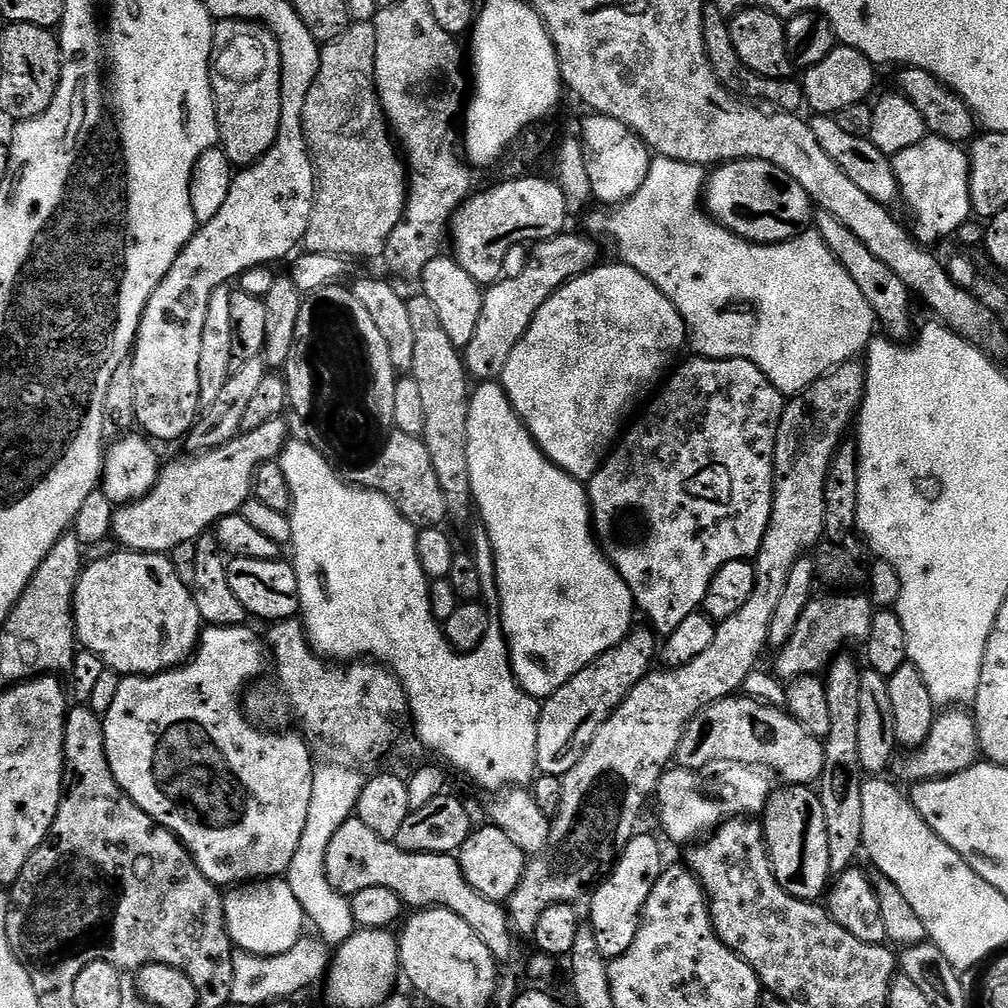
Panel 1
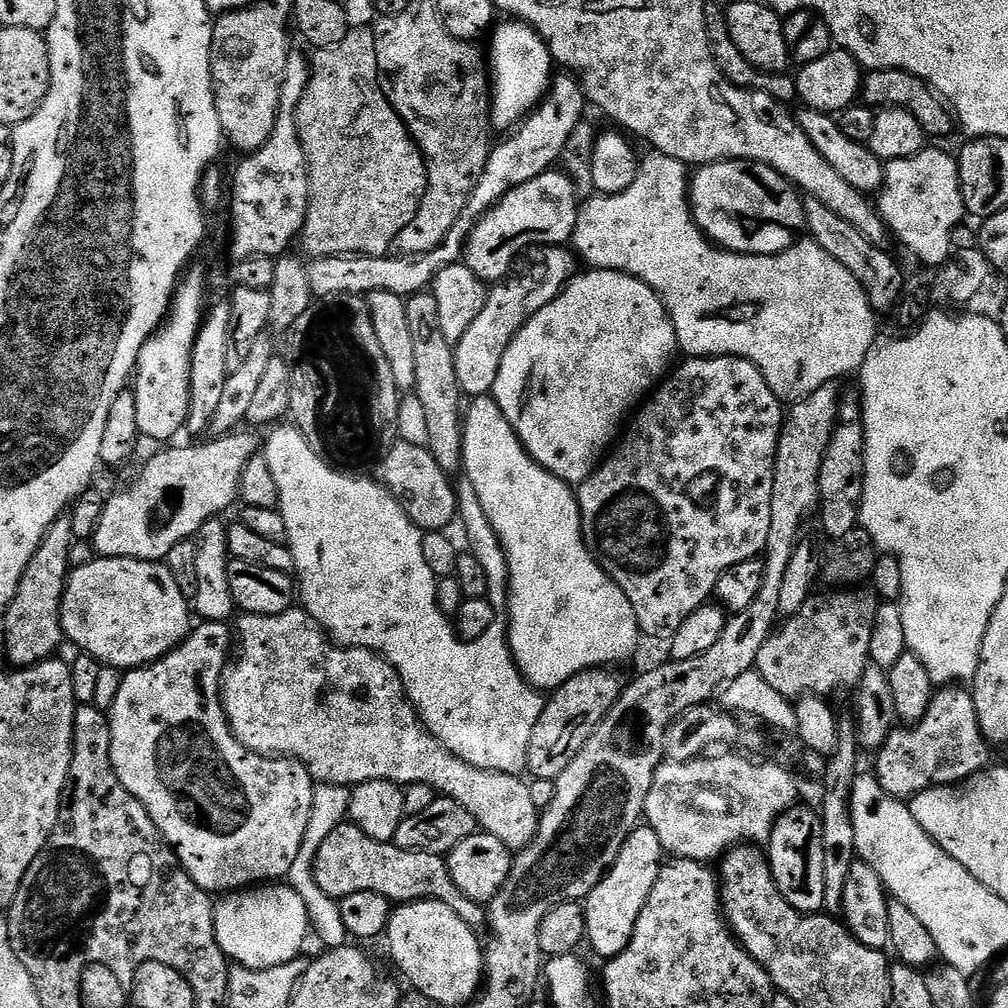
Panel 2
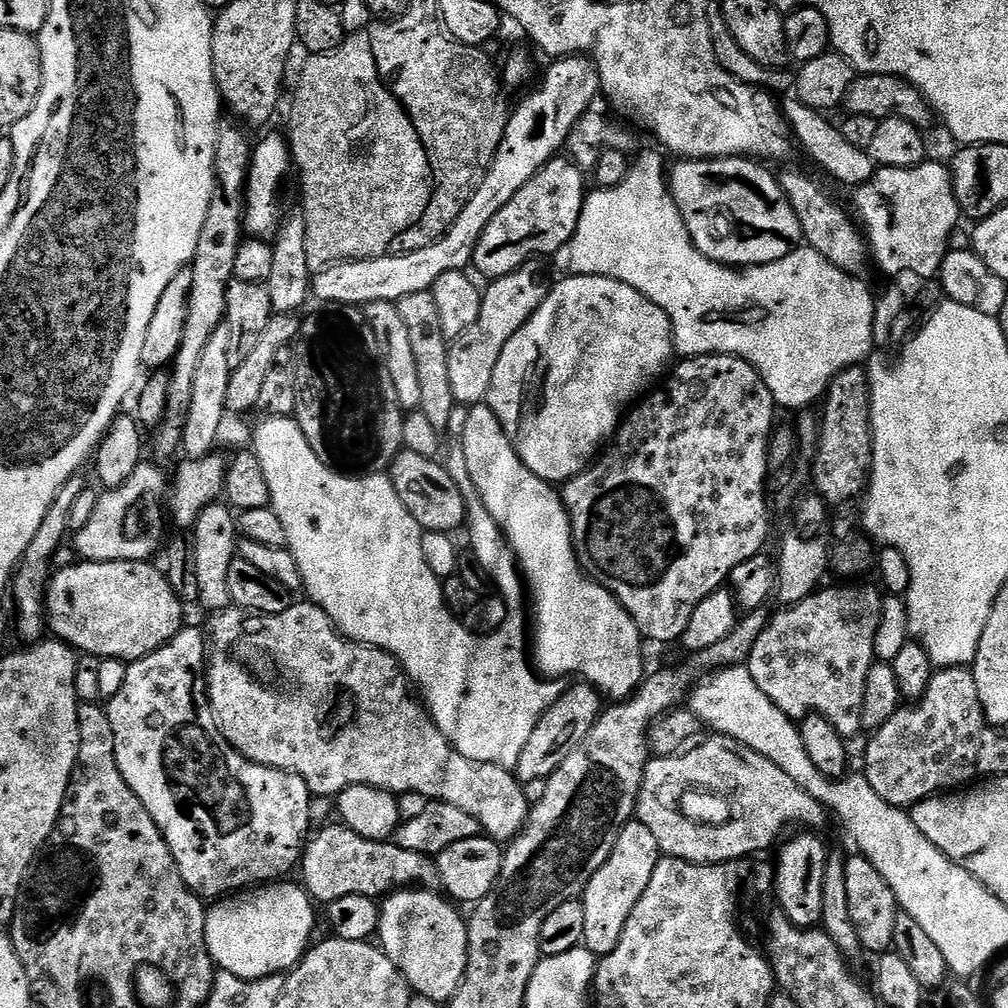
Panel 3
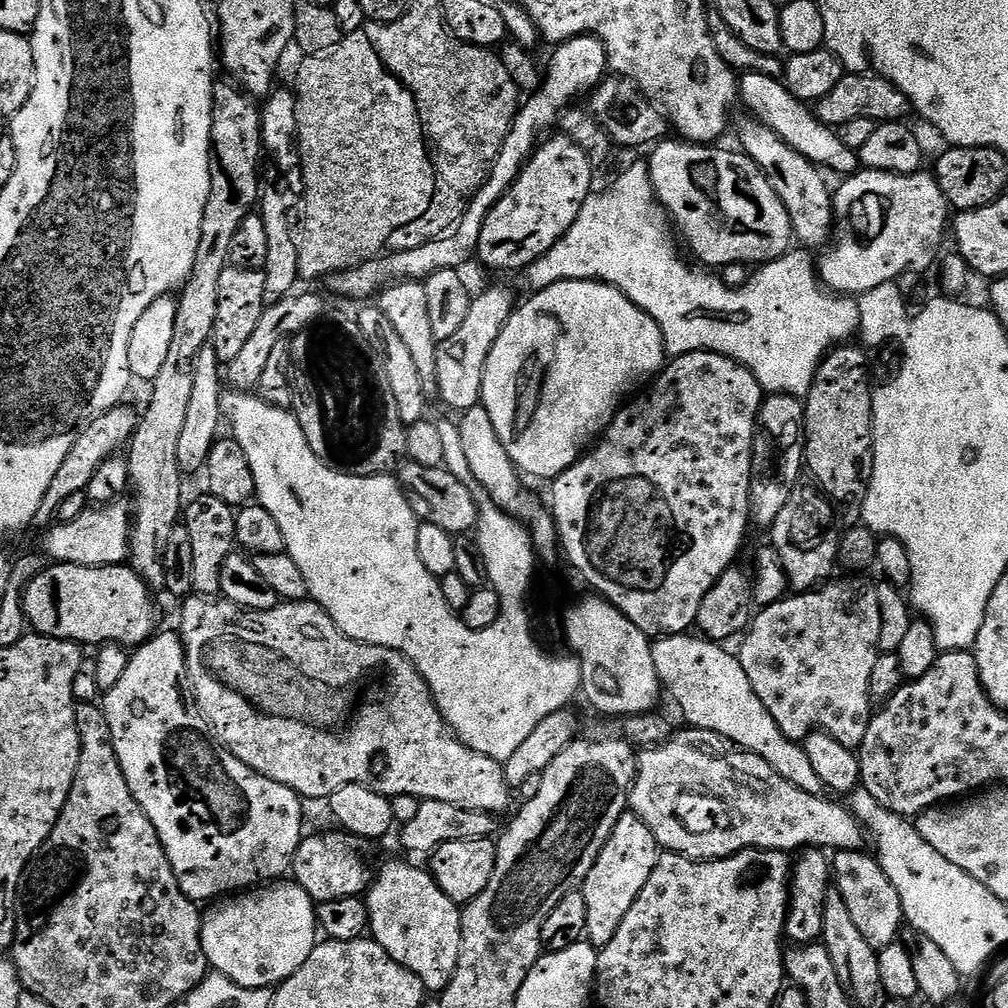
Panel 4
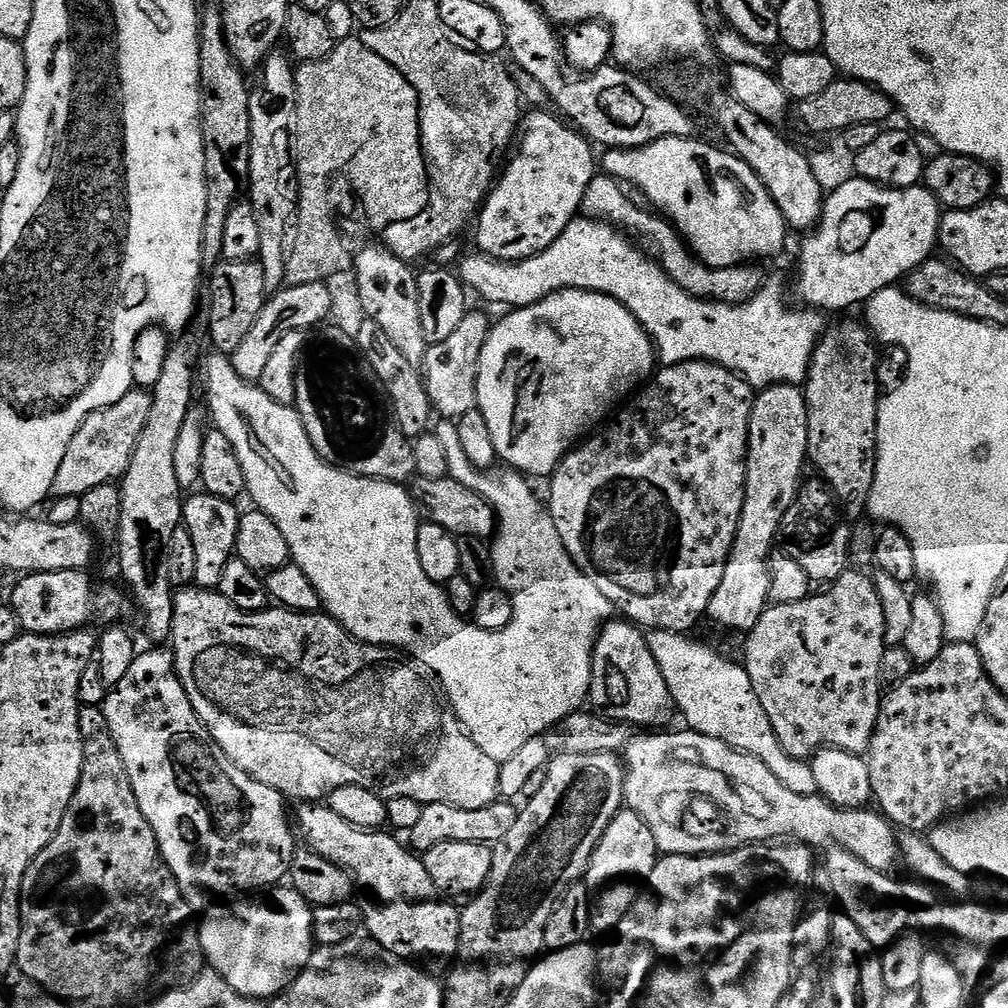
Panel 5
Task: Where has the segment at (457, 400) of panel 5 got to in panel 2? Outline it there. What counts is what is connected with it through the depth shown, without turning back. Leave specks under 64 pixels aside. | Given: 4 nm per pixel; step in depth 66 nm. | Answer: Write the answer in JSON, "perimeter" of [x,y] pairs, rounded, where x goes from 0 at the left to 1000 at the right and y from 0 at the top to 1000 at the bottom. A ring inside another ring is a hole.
{"perimeter":[[[536,244],[527,254],[528,259],[521,264],[520,270],[513,269],[485,285],[478,312],[470,315],[466,327],[462,327],[450,343],[450,368],[454,371],[454,383],[461,394],[471,395],[487,390],[494,375],[494,363],[498,363],[498,355],[502,347],[506,347],[506,339],[514,327],[518,327],[518,323],[522,323],[538,304],[550,300],[552,293],[567,277],[567,265],[573,262],[572,255],[560,244]]]}

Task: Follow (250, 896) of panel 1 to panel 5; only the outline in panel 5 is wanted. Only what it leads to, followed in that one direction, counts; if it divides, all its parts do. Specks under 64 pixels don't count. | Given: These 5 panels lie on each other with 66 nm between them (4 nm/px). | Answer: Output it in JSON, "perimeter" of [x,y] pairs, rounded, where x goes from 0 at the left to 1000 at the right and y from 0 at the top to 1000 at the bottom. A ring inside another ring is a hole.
{"perimeter":[[[278,879],[269,886],[271,887],[267,893],[250,893],[254,891],[238,891],[235,897],[226,897],[230,895],[218,895],[215,901],[210,901],[203,907],[202,913],[197,914],[196,920],[198,922],[198,934],[200,935],[200,942],[202,943],[202,951],[208,957],[209,963],[215,964],[217,968],[226,975],[226,977],[232,982],[236,982],[236,986],[241,988],[249,988],[250,991],[259,994],[265,993],[271,988],[278,987],[287,978],[289,978],[291,972],[294,971],[294,967],[303,960],[308,954],[310,945],[312,943],[312,930],[310,927],[310,898],[306,897],[301,891],[300,887],[296,887],[293,881],[289,879]]]}

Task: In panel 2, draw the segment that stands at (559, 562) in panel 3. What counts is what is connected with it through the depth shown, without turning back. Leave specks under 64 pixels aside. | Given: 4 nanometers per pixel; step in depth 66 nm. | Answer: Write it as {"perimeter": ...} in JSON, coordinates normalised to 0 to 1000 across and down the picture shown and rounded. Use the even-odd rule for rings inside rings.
{"perimeter":[[[487,392],[473,393],[463,402],[460,418],[460,459],[462,473],[470,480],[486,522],[493,528],[504,559],[504,641],[520,674],[533,685],[557,683],[569,669],[583,663],[615,661],[631,647],[637,636],[633,613],[625,593],[617,589],[597,565],[579,540],[575,503],[568,481],[546,470],[518,442],[514,431],[502,419]]]}

